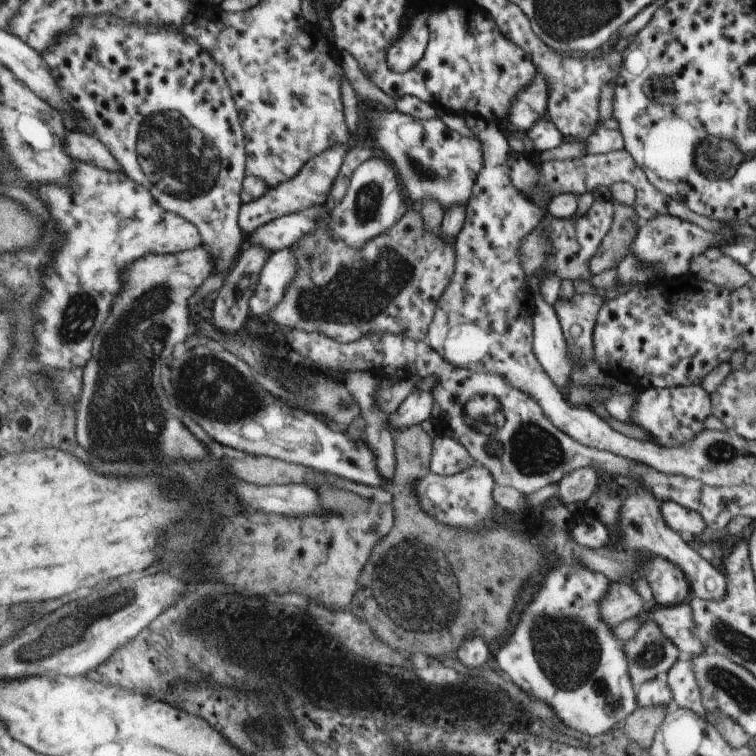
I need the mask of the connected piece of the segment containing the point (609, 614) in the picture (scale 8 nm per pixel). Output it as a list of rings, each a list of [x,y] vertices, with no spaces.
[[[615,581],[599,603],[599,616],[613,629],[623,620],[640,615],[647,608],[647,604],[637,594],[633,584],[629,581]]]

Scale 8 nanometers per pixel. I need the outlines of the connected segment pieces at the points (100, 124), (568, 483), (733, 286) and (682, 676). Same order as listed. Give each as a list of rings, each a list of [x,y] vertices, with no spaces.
[[[103,14],[103,16],[83,16],[79,24],[73,26],[71,32],[63,32],[59,40],[47,48],[47,52],[42,54],[43,60],[47,62],[49,70],[53,72],[53,78],[57,84],[61,84],[61,92],[65,100],[69,100],[77,110],[83,112],[83,116],[91,122],[98,140],[101,140],[111,154],[119,160],[126,176],[129,176],[135,184],[142,185],[151,197],[158,202],[161,208],[167,212],[181,216],[194,225],[201,234],[202,246],[207,248],[213,256],[213,273],[221,274],[228,271],[232,264],[237,260],[239,244],[241,244],[241,232],[238,226],[238,216],[241,211],[242,200],[239,200],[239,192],[242,191],[242,181],[245,179],[243,170],[245,170],[245,152],[243,152],[243,132],[239,126],[237,110],[235,110],[234,101],[231,100],[231,92],[227,88],[227,82],[223,78],[223,70],[219,64],[211,60],[211,56],[205,52],[193,38],[183,36],[181,32],[175,32],[169,26],[163,24],[131,24],[131,20],[119,18],[115,14]]]
[[[577,468],[564,475],[557,483],[557,494],[562,504],[586,503],[598,488],[599,472],[591,468]]]
[[[703,254],[691,256],[687,260],[687,273],[723,288],[723,290],[737,290],[743,287],[752,278],[752,275],[735,260],[720,256],[716,260],[707,260]]]
[[[687,657],[677,660],[667,672],[666,684],[672,693],[672,706],[685,708],[704,719],[705,710],[701,705],[700,686],[691,672]]]

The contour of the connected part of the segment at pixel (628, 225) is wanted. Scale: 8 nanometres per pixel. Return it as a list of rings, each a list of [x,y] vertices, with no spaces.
[[[612,197],[609,199],[609,204],[613,206],[611,227],[587,262],[587,268],[592,276],[616,267],[623,256],[631,252],[640,225],[633,208],[619,204]]]

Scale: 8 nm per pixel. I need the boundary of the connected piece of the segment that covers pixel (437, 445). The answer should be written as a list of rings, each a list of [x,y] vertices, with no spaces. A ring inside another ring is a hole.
[[[438,433],[432,441],[430,473],[437,476],[453,475],[474,464],[465,448],[450,438],[448,433]]]

